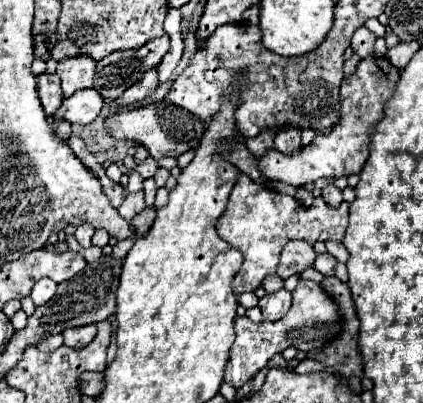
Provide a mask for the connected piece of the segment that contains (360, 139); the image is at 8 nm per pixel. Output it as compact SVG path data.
M370 56L360 60L356 72L346 76L340 84L340 122L334 124L330 132L318 132L308 146L300 146L294 154L282 154L276 148L266 150L260 158L256 158L258 170L268 180L292 186L304 186L322 176L338 178L358 174L368 158L370 134L376 128L376 122L380 122L388 100L394 96L398 78L400 70L394 68L386 56Z

